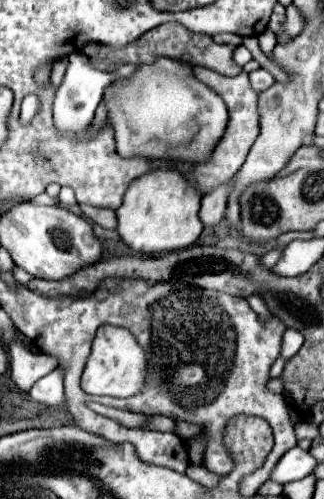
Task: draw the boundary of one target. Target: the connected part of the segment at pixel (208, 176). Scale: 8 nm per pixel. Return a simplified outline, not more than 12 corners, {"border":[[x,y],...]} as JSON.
{"border":[[198,66],[229,111],[225,135],[185,175],[205,195],[241,169],[259,135],[249,75]]}

